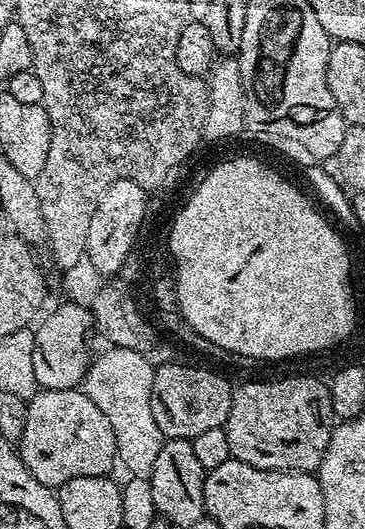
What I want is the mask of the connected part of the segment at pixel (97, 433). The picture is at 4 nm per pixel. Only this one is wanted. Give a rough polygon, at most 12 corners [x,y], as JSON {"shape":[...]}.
{"shape":[[81,389],[28,402],[19,460],[58,489],[110,476],[109,420]]}

